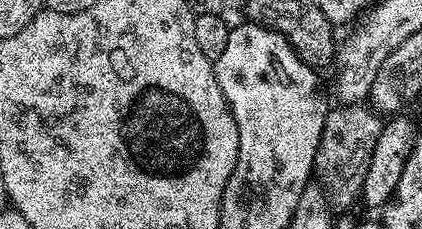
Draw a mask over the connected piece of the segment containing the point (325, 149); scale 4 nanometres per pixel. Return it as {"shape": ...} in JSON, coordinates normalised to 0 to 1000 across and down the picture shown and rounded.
{"shape":[[[794,459],[773,489],[756,642],[746,655],[744,777],[787,908],[822,904],[858,843],[867,742],[874,738],[884,633],[903,581],[910,524],[900,489],[870,459]]]}

